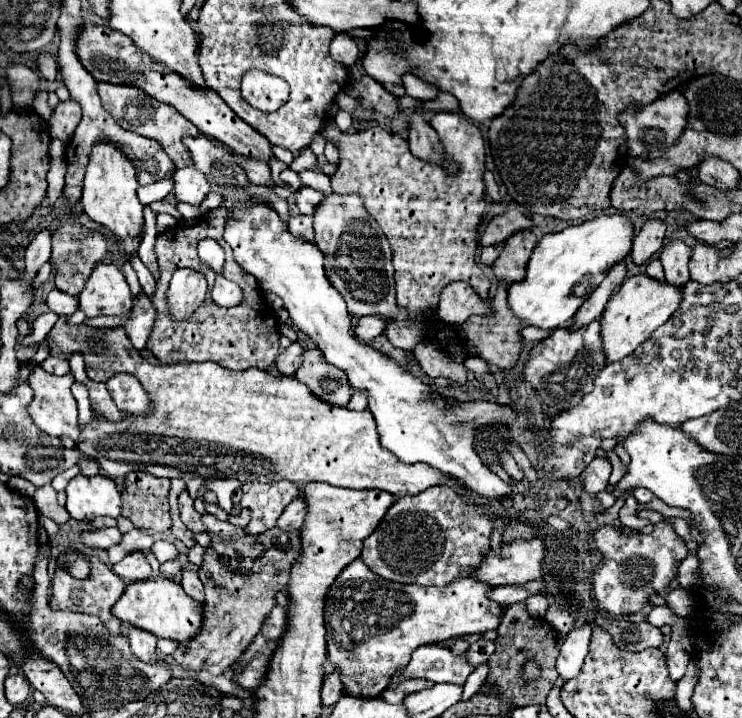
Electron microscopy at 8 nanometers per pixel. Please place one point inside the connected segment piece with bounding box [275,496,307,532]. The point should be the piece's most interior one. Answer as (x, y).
(292, 519)

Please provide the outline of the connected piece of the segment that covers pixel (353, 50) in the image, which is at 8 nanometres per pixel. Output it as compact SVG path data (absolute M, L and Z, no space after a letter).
M335 34L331 42L331 58L335 62L343 62L347 68L355 66L359 62L359 48L351 36Z

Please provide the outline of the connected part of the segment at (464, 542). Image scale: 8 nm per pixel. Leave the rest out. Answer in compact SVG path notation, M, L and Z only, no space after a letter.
M431 486L417 496L403 496L391 504L377 530L365 540L361 560L387 580L447 586L459 576L465 578L489 550L493 524L481 510L489 510L489 506L467 502L449 486Z

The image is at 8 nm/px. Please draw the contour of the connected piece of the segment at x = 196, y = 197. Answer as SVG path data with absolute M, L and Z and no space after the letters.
M193 166L189 168L179 168L173 174L175 178L175 188L173 194L179 202L187 202L187 204L201 204L205 200L205 196L209 194L209 182L205 178L205 174L201 174L199 170L195 170Z

